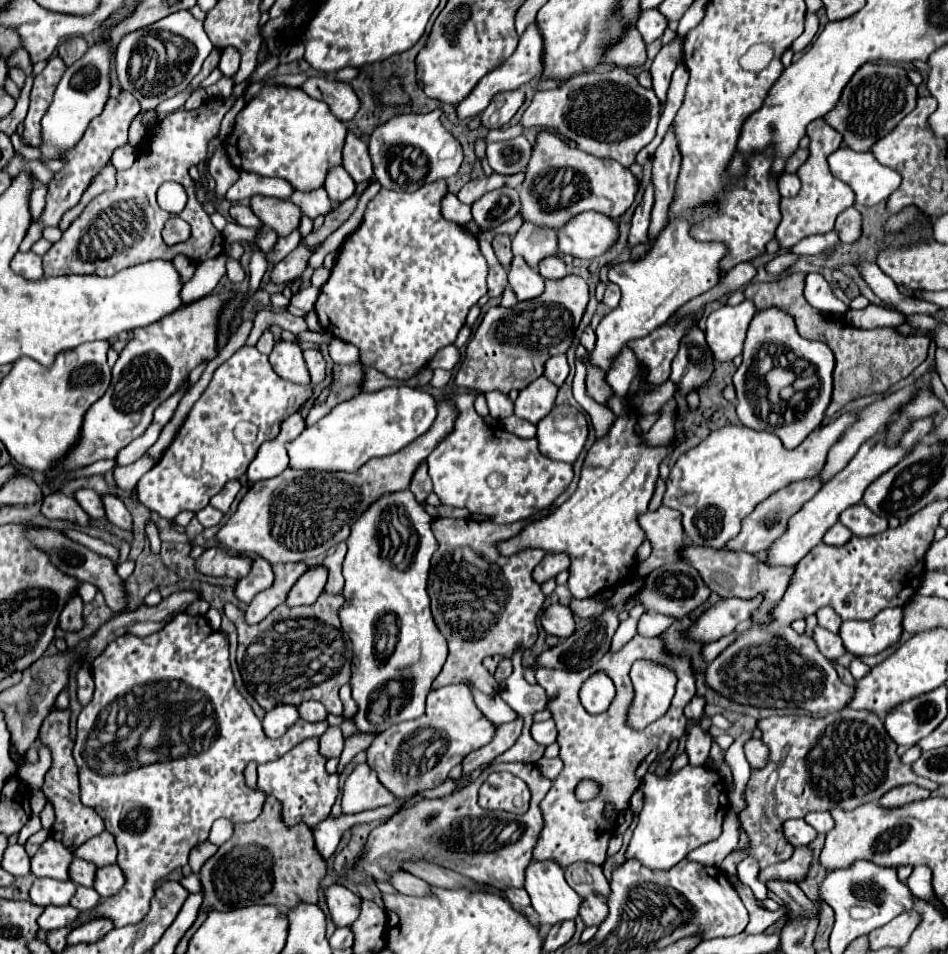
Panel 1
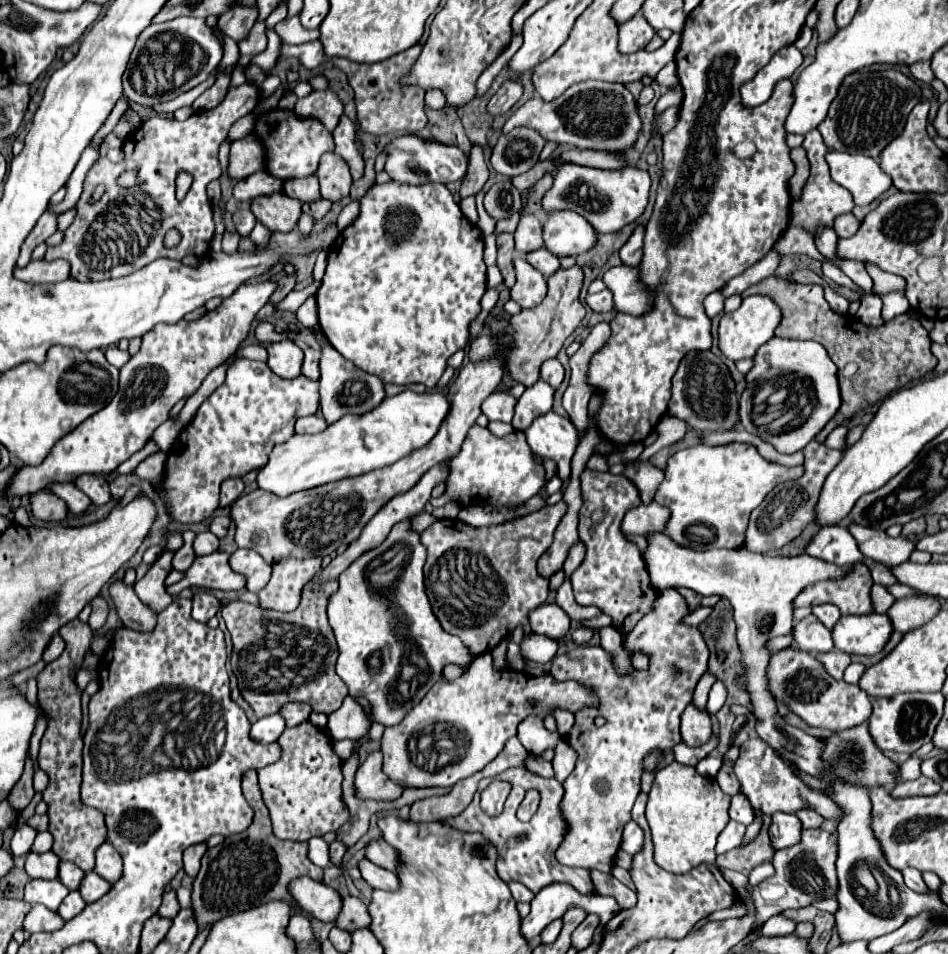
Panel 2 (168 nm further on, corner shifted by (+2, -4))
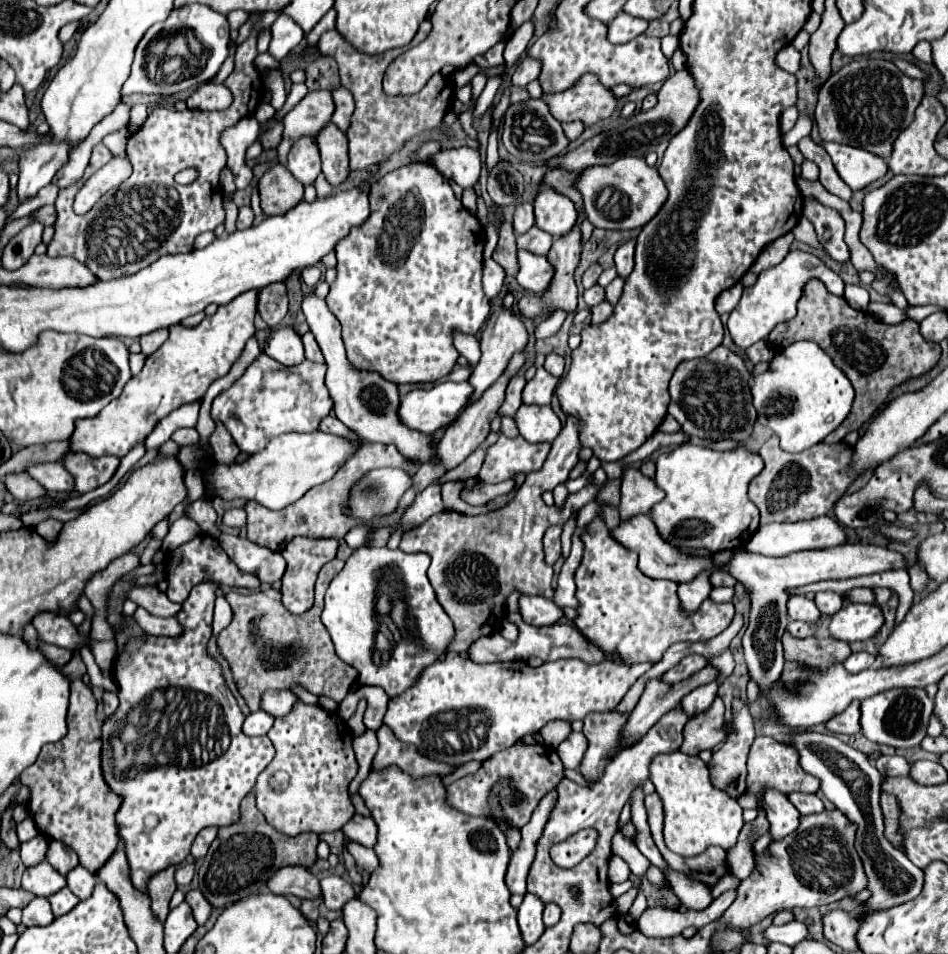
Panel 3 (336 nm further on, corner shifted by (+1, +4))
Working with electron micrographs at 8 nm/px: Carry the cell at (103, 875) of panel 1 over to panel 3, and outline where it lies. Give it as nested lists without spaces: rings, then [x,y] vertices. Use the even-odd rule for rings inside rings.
[[[77,866],[67,874],[67,886],[79,900],[85,900],[93,894],[93,888],[97,886],[97,876],[87,868]]]

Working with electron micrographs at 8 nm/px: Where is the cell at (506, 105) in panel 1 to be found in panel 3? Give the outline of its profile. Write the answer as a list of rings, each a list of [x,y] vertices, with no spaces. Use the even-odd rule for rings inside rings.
[[[523,56],[517,70],[515,70],[515,74],[511,76],[511,84],[521,86],[521,88],[527,86],[531,80],[535,80],[539,76],[539,68],[541,68],[541,64],[537,60]]]

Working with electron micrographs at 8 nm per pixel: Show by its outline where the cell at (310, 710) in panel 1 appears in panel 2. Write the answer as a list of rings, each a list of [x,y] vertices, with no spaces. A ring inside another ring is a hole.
[[[288,702],[288,706],[282,706],[280,708],[280,716],[286,720],[286,726],[292,728],[292,726],[298,726],[300,722],[308,720],[312,708],[304,702]]]

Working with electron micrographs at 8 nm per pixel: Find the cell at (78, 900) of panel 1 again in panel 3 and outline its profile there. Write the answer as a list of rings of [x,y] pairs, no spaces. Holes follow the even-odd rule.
[[[61,888],[57,894],[53,894],[53,896],[49,898],[49,902],[51,902],[53,914],[55,914],[55,916],[63,916],[63,914],[67,914],[69,910],[73,910],[73,908],[77,906],[79,898],[77,898],[69,888]]]

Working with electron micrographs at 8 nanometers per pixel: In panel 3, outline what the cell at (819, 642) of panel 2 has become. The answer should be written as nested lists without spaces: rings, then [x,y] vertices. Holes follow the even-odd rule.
[[[791,596],[787,602],[787,608],[789,608],[791,620],[801,620],[805,624],[817,624],[821,618],[821,612],[815,606],[815,602],[807,600],[805,596]]]

